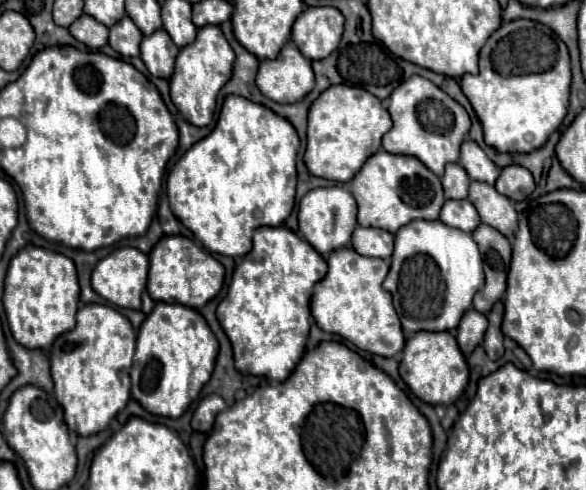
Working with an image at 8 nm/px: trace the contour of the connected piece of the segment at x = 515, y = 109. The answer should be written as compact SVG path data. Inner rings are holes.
M528 19L502 23L480 51L480 73L464 75L460 87L478 115L484 139L498 151L530 153L562 123L570 97L570 55L548 25Z

